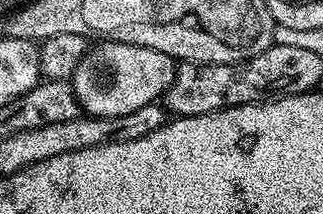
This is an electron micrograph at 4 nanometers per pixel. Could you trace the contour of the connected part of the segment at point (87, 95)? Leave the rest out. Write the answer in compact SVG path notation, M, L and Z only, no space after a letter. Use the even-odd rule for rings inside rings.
M118 40L94 43L71 77L80 111L91 116L118 116L160 101L177 73L173 57L159 50Z

